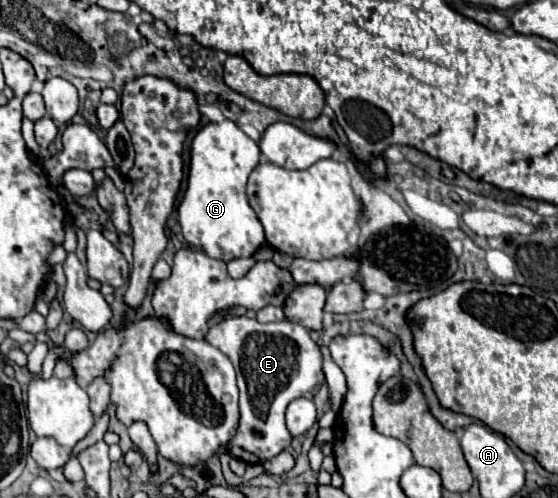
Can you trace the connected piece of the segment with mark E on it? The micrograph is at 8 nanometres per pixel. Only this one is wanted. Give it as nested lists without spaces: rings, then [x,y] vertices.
[[[226,313],[210,327],[206,341],[226,353],[238,375],[240,389],[240,427],[228,441],[232,457],[244,463],[264,463],[290,447],[292,435],[284,423],[284,411],[298,397],[312,399],[324,381],[322,353],[310,339],[306,327],[288,319],[276,323],[258,323],[246,315],[232,317]]]

